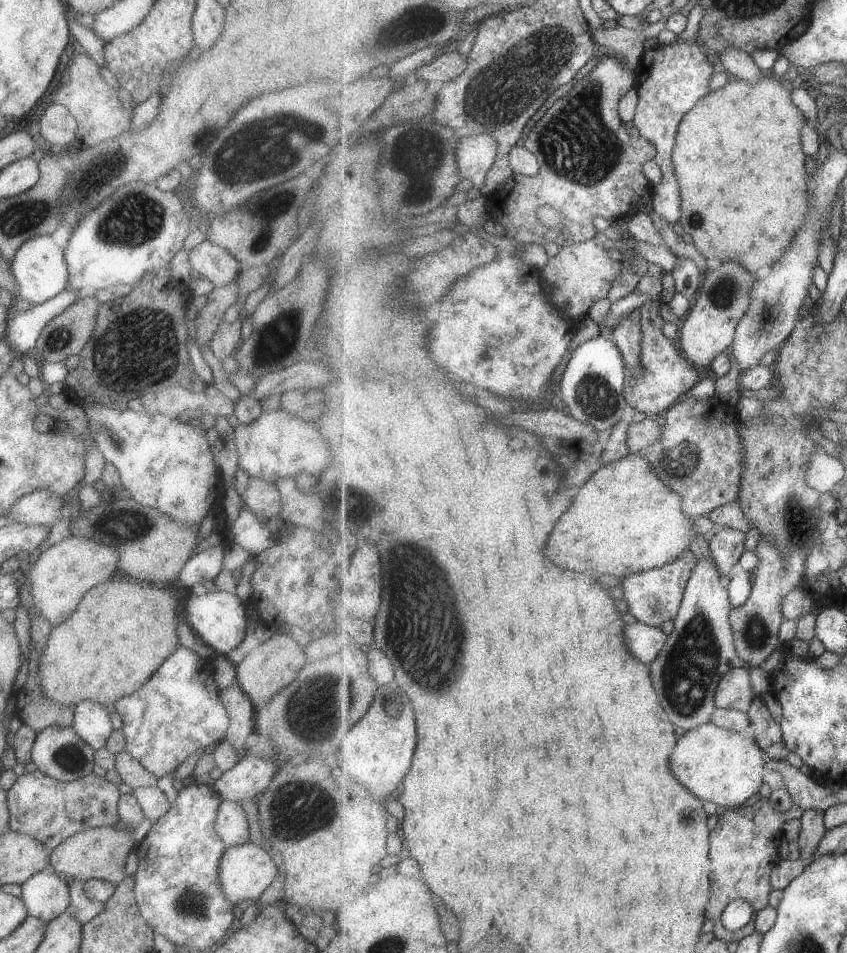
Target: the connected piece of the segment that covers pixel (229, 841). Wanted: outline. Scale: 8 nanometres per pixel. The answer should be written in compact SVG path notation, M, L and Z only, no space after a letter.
M222 799L217 805L212 825L226 847L237 846L248 841L249 832L245 819L239 803Z

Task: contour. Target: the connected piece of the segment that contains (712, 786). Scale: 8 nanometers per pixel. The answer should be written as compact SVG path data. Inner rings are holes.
M711 722L687 732L671 756L675 776L691 788L699 798L711 800L727 808L739 807L755 796L763 786L768 770L766 754L749 733L737 732Z

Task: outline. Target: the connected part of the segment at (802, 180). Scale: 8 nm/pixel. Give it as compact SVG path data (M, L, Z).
M767 74L758 83L750 83L743 79L734 78L725 86L712 90L704 96L685 115L678 128L674 148L674 165L676 175L682 190L682 227L693 238L695 248L711 263L736 260L743 263L752 273L767 272L774 264L782 259L786 250L794 243L798 230L803 226L808 209L810 208L810 186L807 177L807 154L801 144L801 128L806 123L804 112L795 104L792 97L793 89L771 74Z

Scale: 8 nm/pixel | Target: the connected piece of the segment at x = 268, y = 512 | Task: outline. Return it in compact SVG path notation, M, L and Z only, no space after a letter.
M249 477L241 498L260 522L280 516L282 504L276 486L272 482Z

